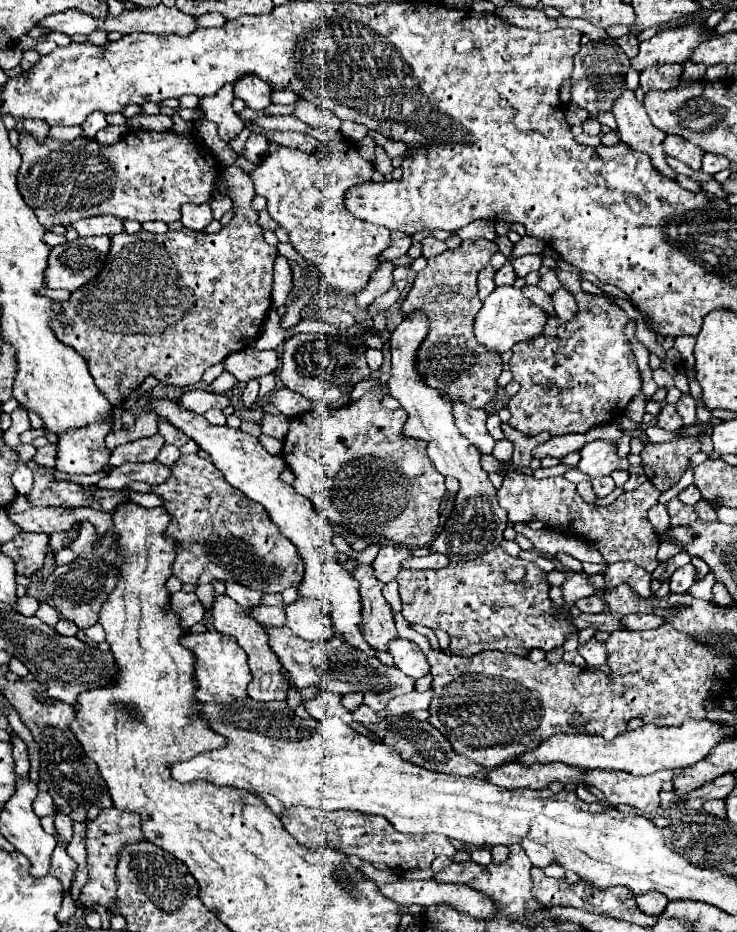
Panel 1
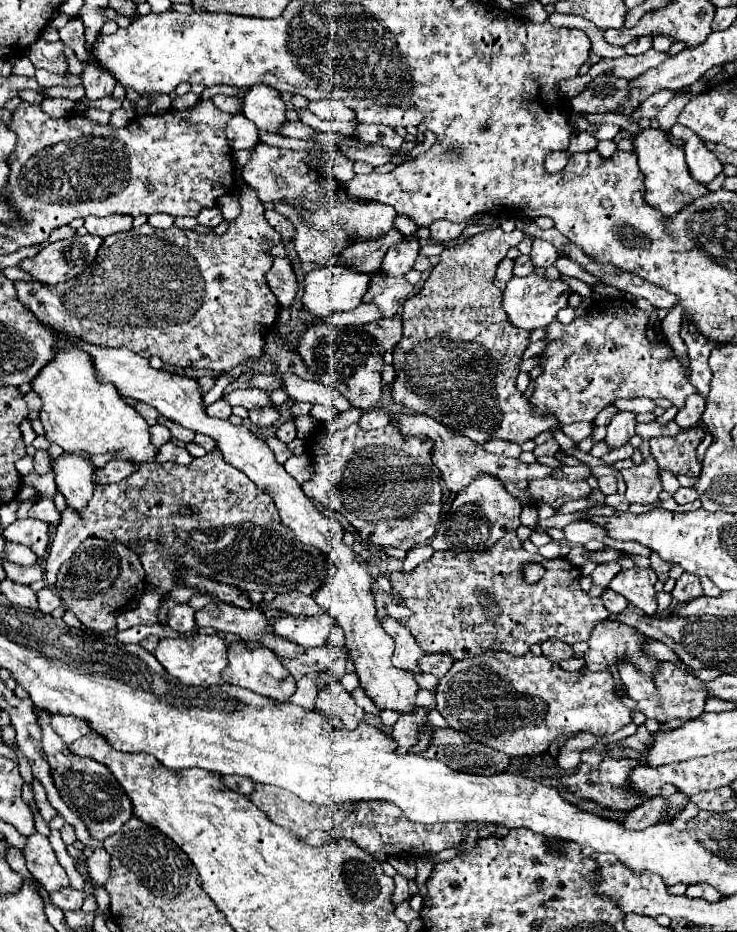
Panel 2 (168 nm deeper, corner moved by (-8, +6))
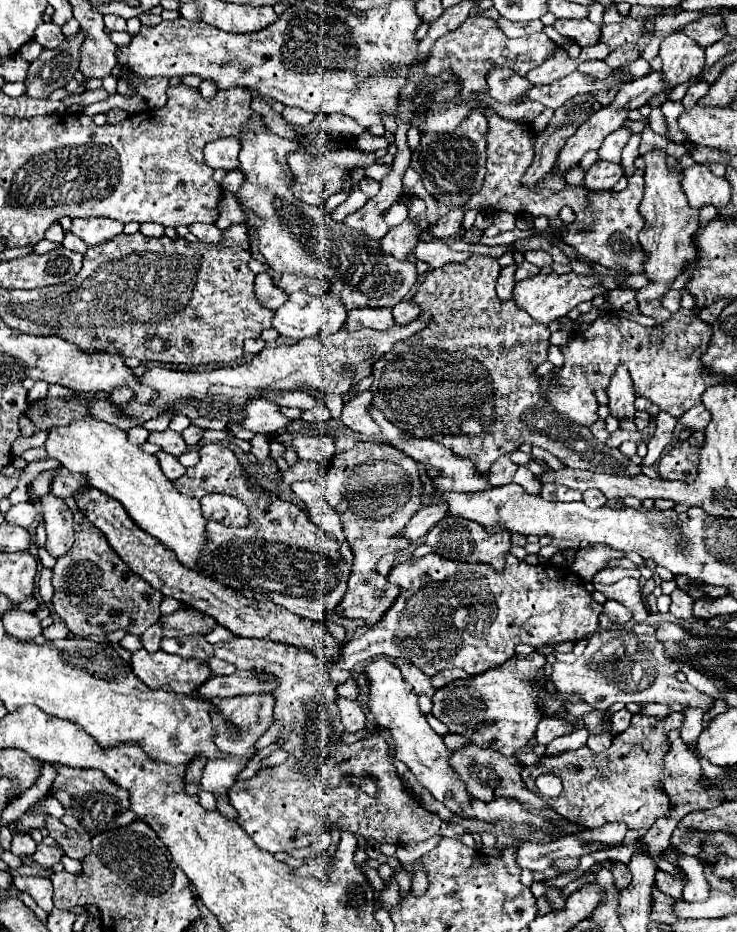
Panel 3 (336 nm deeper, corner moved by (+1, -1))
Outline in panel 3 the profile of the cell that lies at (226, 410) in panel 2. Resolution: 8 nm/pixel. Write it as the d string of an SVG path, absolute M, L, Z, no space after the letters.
M189 424L183 432L181 432L181 436L185 438L185 442L189 444L189 446L195 446L199 440L201 440L201 436L203 436L203 428L199 428L199 426L193 426L193 424Z

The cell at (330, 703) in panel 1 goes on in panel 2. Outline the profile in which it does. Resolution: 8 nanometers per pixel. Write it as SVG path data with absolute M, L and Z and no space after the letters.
M334 683L318 693L316 709L326 713L328 717L340 717L344 727L356 729L364 717L364 711L354 703L352 695L346 693L342 683Z

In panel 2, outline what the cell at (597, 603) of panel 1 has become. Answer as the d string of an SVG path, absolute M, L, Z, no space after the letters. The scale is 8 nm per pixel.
M606 589L602 593L602 601L604 601L604 607L610 613L620 613L620 611L624 611L628 607L628 599L622 597L622 595L618 595L618 593L614 593L612 589Z

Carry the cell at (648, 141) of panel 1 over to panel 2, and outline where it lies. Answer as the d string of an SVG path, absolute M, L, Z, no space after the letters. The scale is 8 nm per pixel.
M644 129L644 131L636 133L634 147L636 147L640 169L646 175L644 199L646 199L646 203L650 207L658 209L664 217L672 217L672 215L680 213L694 199L698 199L698 197L708 193L706 187L698 187L698 183L694 183L694 179L690 179L690 175L688 175L690 171L686 171L684 151L674 147L668 141L668 135L664 131L660 131L660 129Z

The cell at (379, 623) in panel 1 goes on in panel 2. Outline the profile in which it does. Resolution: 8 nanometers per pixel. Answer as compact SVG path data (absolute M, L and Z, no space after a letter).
M384 617L382 627L396 643L392 663L408 673L422 673L418 661L424 657L424 651L416 645L416 639L410 635L410 631L406 631L406 627L402 627L402 623L394 617Z

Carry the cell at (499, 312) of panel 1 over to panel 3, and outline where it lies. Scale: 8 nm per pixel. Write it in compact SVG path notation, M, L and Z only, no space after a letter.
M575 272L561 274L561 276L559 274L545 274L545 276L537 274L537 276L531 276L531 278L521 280L521 282L515 284L513 300L535 322L551 324L557 318L565 316L569 310L573 310L579 302L593 300L597 294L607 294L609 288L617 288L617 284L611 276L603 276L603 274L593 274L593 276L579 276Z

